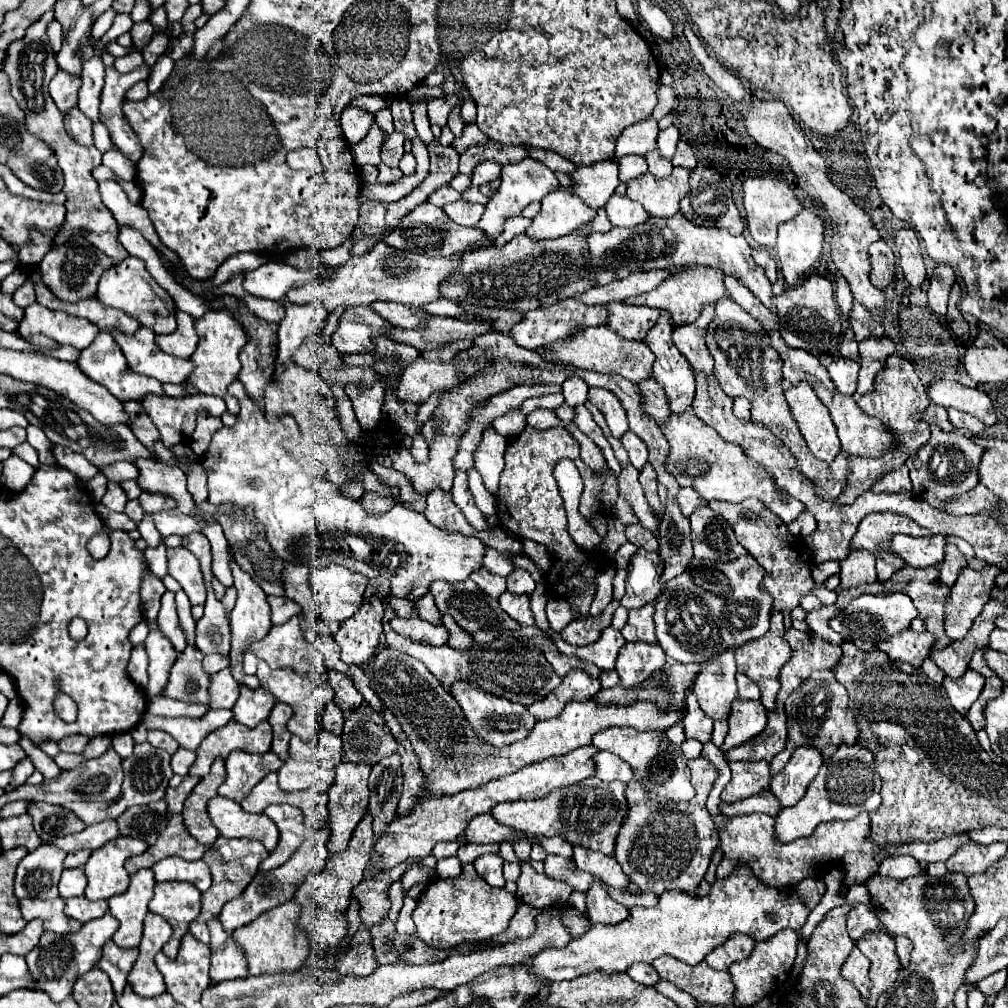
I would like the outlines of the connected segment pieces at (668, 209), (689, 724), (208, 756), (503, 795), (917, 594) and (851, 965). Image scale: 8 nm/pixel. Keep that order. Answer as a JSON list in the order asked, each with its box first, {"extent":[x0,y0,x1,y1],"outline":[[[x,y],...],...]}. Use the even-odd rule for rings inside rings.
[{"extent":[626,168,690,216],"outline":[[[674,168],[668,178],[654,178],[650,172],[628,182],[626,196],[644,206],[652,216],[672,216],[680,210],[680,200],[690,192],[688,170]]]},{"extent":[682,694,714,744],"outline":[[[688,694],[686,710],[688,712],[686,712],[684,720],[682,720],[686,738],[694,738],[694,740],[698,740],[702,744],[708,744],[712,740],[714,720],[702,712],[702,708],[698,706],[698,700],[696,700],[694,694]]]},{"extent":[190,720,272,778],"outline":[[[264,720],[256,728],[246,728],[238,722],[228,722],[224,728],[212,732],[196,750],[196,762],[190,768],[190,776],[204,778],[210,772],[210,764],[216,756],[226,758],[234,750],[250,754],[264,754],[272,744],[272,728]]]},{"extent":[374,746,598,868],"outline":[[[582,746],[576,748],[564,756],[552,756],[548,760],[540,760],[536,764],[530,764],[514,774],[508,774],[500,780],[490,780],[488,784],[476,788],[476,790],[464,790],[460,794],[452,794],[452,796],[440,796],[440,798],[428,798],[422,804],[418,804],[408,816],[394,820],[384,834],[380,836],[380,840],[376,840],[374,850],[378,854],[382,854],[380,866],[382,868],[390,868],[396,866],[398,862],[406,860],[406,858],[424,858],[432,852],[436,842],[446,842],[446,840],[454,840],[458,838],[468,822],[478,816],[478,814],[488,814],[496,804],[500,802],[510,802],[510,800],[520,800],[520,798],[544,798],[548,792],[556,790],[556,788],[564,788],[564,786],[572,786],[588,776],[594,774],[594,762],[592,756],[598,752],[598,748],[590,746]]]},{"extent":[886,566,952,648],"outline":[[[904,566],[888,580],[886,590],[890,594],[904,592],[914,600],[914,606],[918,608],[920,618],[926,622],[928,632],[936,636],[934,648],[944,648],[948,642],[952,642],[944,632],[944,604],[948,602],[950,588],[938,582],[936,568]]]},{"extent":[842,948,872,1004],"outline":[[[854,948],[848,956],[848,960],[844,962],[842,976],[854,982],[854,986],[862,994],[862,1000],[868,1004],[868,992],[872,988],[872,980],[868,976],[868,958],[858,948]]]}]

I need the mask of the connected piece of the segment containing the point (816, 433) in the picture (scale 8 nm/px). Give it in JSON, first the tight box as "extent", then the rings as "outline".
{"extent":[782,380,840,462],"outline":[[[782,380],[782,388],[790,412],[812,454],[824,462],[832,462],[840,452],[840,440],[828,408],[824,408],[808,382],[794,386],[788,380]]]}

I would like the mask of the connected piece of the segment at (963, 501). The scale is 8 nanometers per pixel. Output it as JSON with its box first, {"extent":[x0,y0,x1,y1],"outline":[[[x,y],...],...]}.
{"extent":[942,484,1000,516],"outline":[[[978,484],[970,492],[952,496],[952,500],[946,502],[946,508],[942,508],[942,512],[960,516],[960,514],[978,514],[986,510],[988,514],[992,514],[992,510],[996,510],[996,502],[1000,500],[984,484]]]}

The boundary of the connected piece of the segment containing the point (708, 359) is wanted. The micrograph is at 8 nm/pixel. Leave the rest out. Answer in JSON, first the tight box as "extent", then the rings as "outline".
{"extent":[674,304,716,380],"outline":[[[708,304],[706,308],[702,308],[702,314],[696,322],[674,328],[674,344],[688,358],[688,362],[696,372],[706,374],[710,380],[716,380],[714,360],[704,344],[706,328],[712,322],[712,318],[714,318],[714,304]]]}

